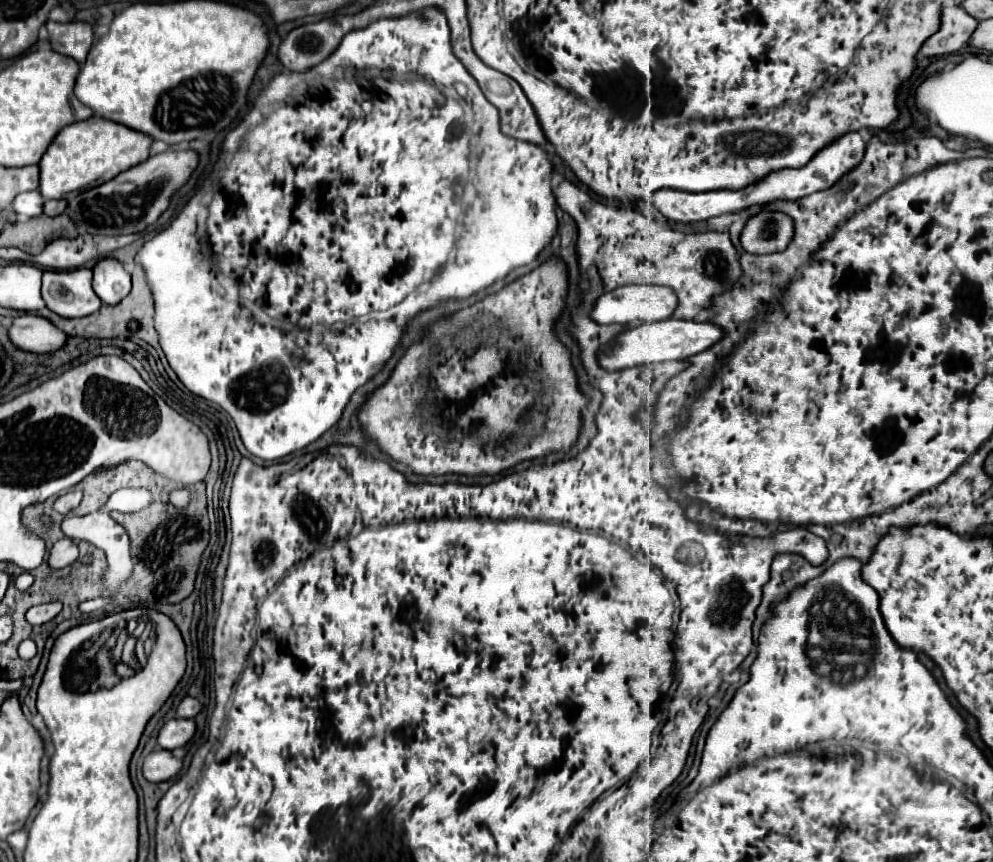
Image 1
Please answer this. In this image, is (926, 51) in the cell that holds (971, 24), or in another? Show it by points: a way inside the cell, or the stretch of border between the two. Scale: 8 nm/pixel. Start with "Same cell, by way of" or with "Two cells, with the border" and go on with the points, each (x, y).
Same cell, by way of (941, 49)

